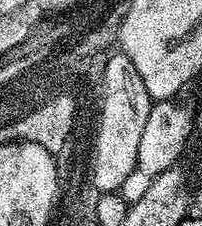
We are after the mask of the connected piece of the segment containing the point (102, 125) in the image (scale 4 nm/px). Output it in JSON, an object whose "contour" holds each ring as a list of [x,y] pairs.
{"contour":[[[112,53],[104,66],[101,83],[101,112],[95,124],[101,129],[101,136],[95,160],[95,176],[90,180],[90,185],[98,193],[116,193],[137,166],[139,143],[153,101],[144,87],[143,80],[140,79],[139,72],[136,71],[135,64],[132,64],[125,54]]]}

